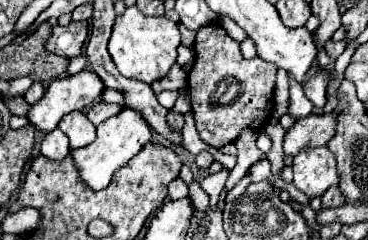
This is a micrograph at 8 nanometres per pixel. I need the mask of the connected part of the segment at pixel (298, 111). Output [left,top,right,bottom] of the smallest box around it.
[288,78,314,118]

